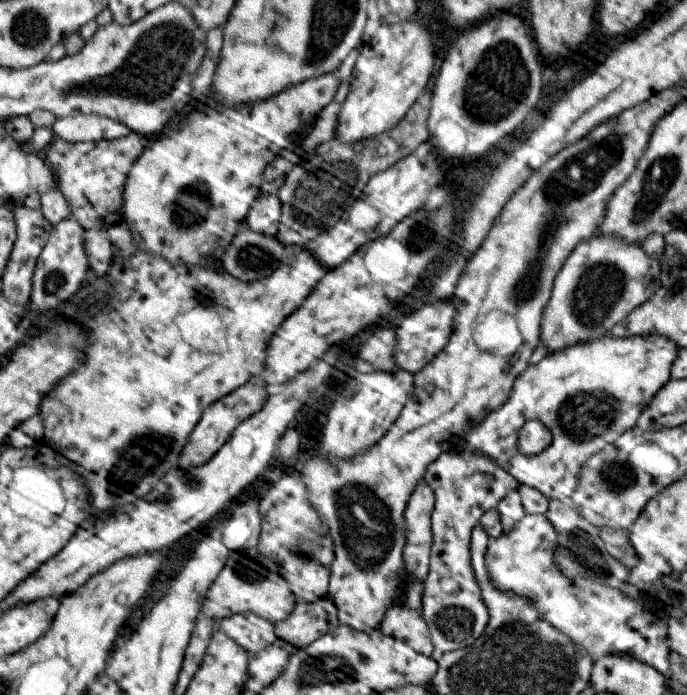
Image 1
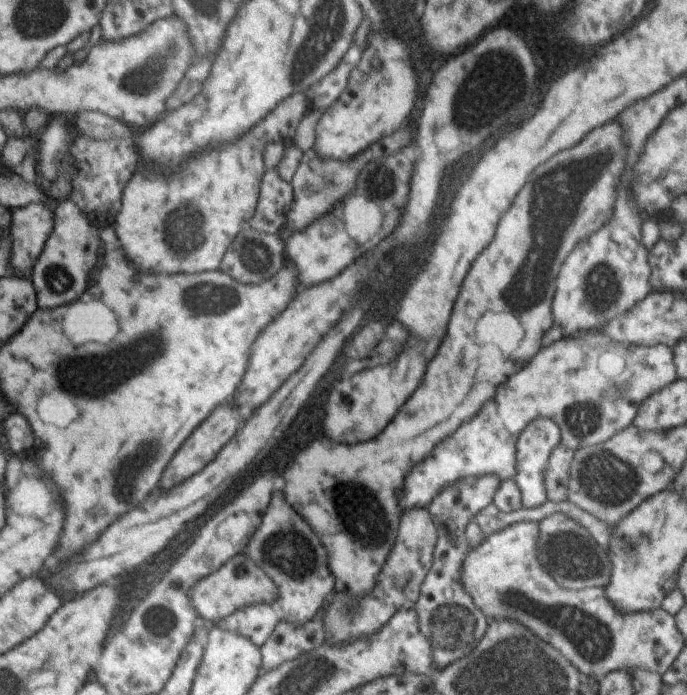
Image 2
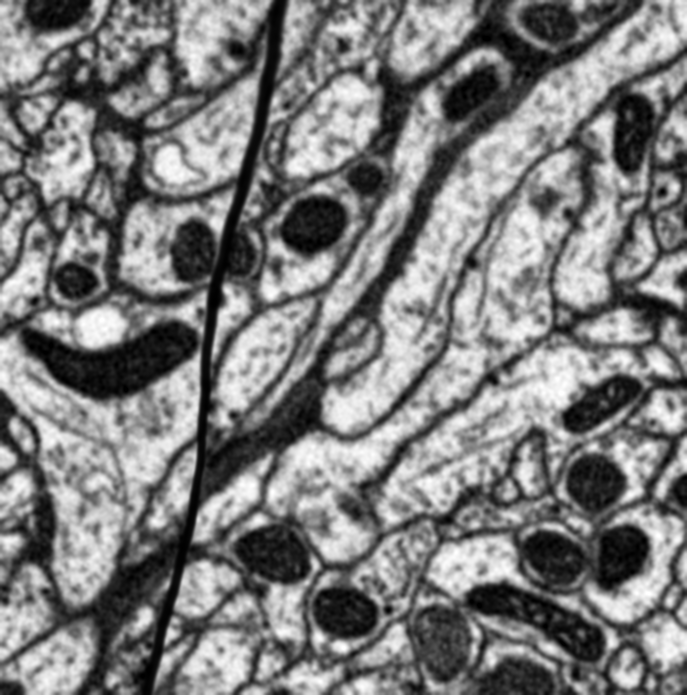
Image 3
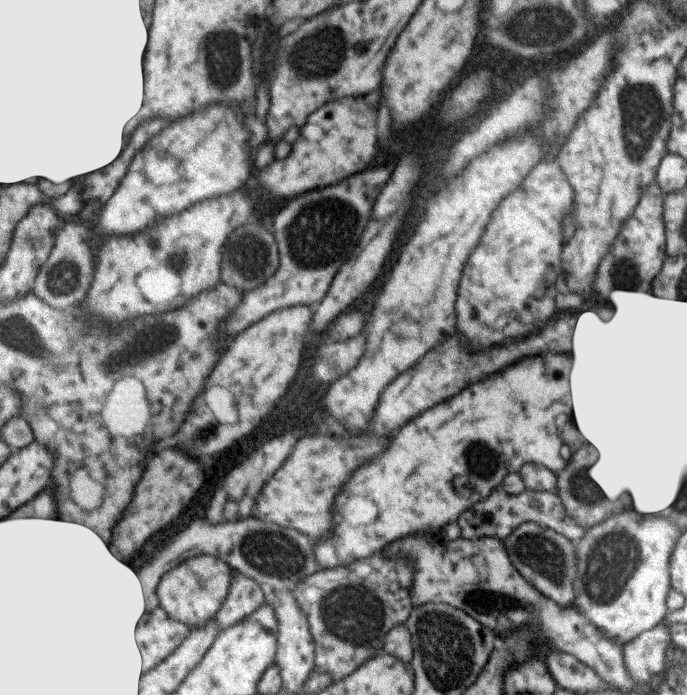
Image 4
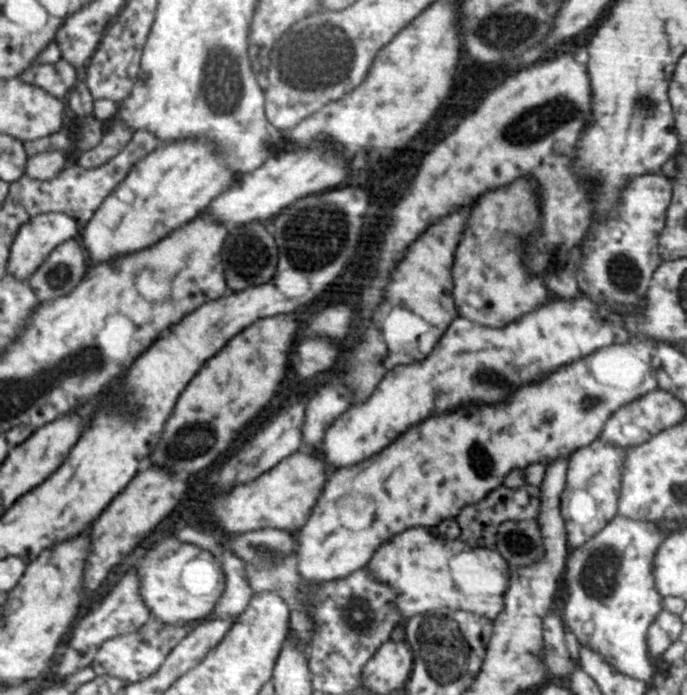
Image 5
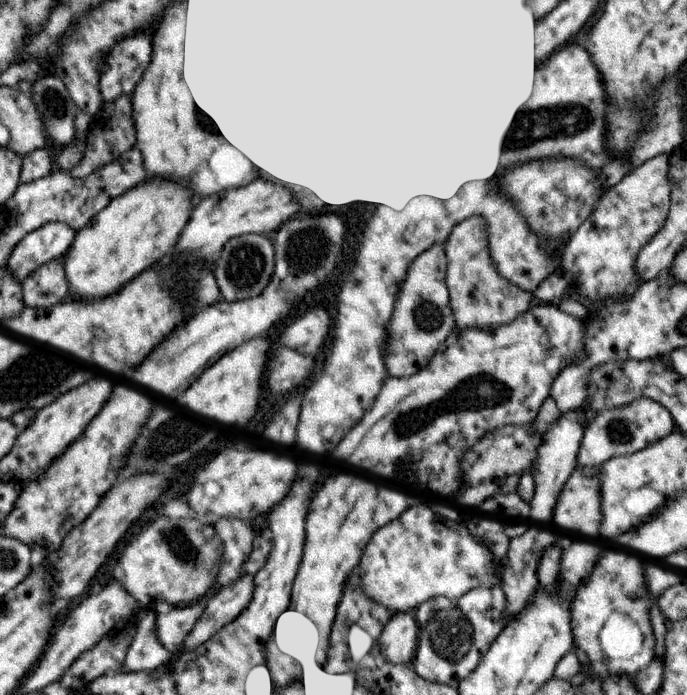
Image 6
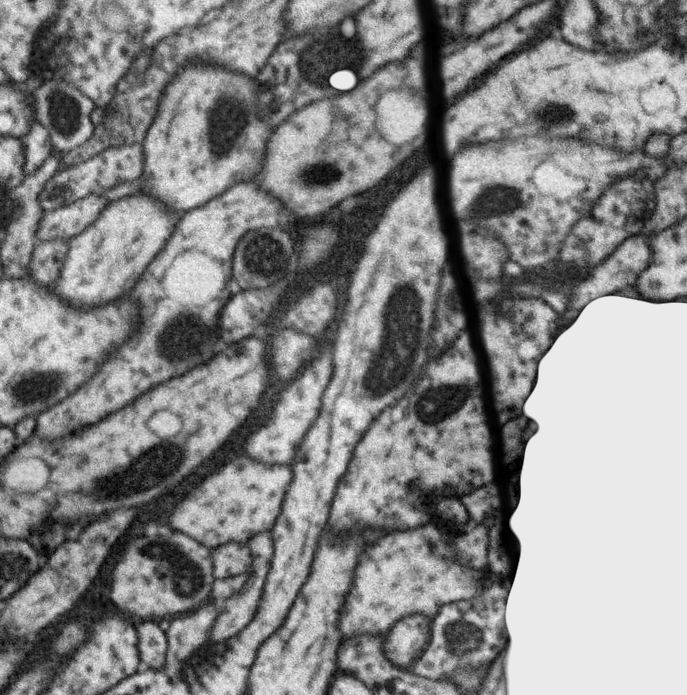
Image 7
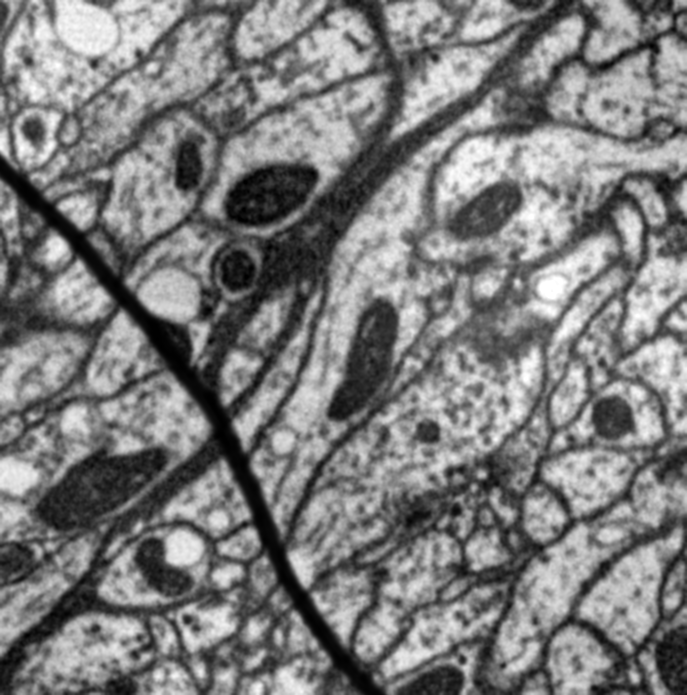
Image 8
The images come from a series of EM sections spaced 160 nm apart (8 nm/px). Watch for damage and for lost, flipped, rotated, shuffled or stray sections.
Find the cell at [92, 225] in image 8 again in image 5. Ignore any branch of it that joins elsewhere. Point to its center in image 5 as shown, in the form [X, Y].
[43, 234]

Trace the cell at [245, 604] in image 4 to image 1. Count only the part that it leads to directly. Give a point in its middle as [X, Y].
[255, 634]

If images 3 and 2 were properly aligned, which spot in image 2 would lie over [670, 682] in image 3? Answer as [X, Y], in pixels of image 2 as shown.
[674, 683]

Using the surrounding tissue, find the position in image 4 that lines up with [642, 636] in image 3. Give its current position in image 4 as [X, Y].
[647, 637]

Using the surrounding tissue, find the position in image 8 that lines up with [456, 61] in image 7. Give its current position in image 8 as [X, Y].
[480, 59]

